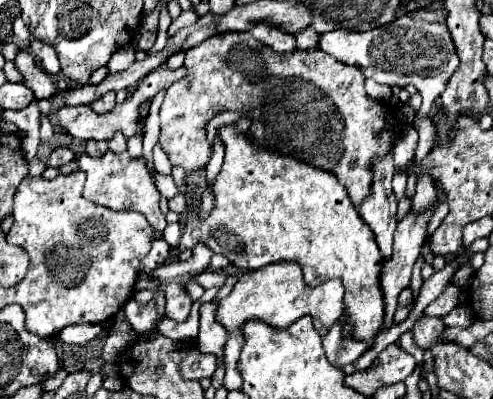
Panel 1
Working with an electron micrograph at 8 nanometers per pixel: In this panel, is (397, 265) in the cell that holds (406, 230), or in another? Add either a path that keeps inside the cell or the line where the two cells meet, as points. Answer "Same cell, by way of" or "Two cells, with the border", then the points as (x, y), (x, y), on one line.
Same cell, by way of (404, 248)

